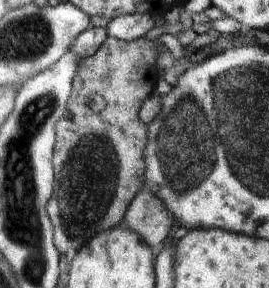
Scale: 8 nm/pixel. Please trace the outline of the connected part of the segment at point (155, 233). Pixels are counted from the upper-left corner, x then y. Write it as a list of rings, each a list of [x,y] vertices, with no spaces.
[[[147,188],[136,194],[124,217],[124,225],[132,229],[140,239],[144,239],[151,248],[152,245],[162,244],[170,231],[175,229],[172,215],[164,203]]]

